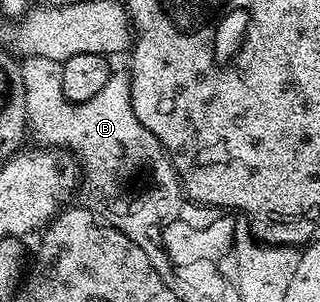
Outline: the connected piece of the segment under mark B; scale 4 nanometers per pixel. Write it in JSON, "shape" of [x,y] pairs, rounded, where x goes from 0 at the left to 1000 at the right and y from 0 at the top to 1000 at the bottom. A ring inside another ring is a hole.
{"shape":[[[72,192],[59,235],[78,278],[84,424],[125,487],[206,490],[253,553],[256,679],[297,705],[300,725],[353,742],[369,762],[397,748],[397,659],[384,603],[397,576],[438,550],[447,570],[497,589],[497,642],[472,642],[472,695],[497,669],[522,669],[547,695],[566,606],[547,550],[506,477],[428,397],[409,341],[409,262],[394,242],[350,242],[341,278],[291,318],[291,331],[222,338],[191,305],[188,209],[150,192]]]}

